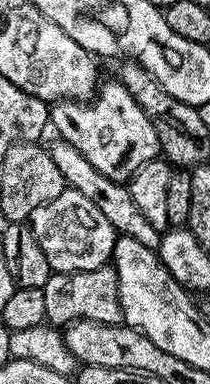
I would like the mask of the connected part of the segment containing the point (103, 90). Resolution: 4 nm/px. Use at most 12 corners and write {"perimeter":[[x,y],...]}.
{"perimeter":[[122,82],[52,103],[52,129],[107,180],[161,154]]}

